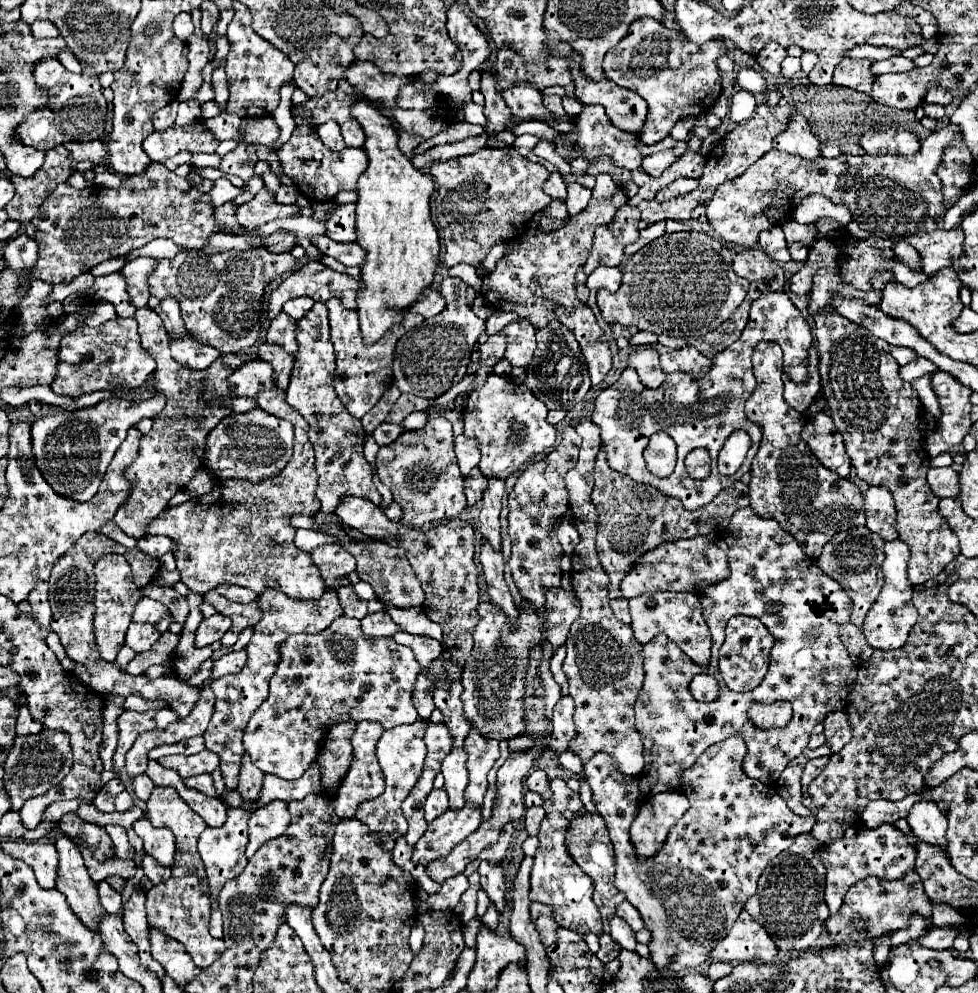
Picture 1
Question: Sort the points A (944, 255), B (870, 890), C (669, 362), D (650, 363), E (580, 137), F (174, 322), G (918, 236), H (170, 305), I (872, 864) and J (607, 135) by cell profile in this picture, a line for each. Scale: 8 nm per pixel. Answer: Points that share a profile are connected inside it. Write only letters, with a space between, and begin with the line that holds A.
A G
B
C
D
E J
F H
I

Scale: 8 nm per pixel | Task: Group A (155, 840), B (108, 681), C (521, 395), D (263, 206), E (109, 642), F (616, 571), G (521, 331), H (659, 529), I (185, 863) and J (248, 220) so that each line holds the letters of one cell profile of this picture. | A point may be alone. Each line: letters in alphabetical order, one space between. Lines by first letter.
A
B
C
D J
E
F H
G
I

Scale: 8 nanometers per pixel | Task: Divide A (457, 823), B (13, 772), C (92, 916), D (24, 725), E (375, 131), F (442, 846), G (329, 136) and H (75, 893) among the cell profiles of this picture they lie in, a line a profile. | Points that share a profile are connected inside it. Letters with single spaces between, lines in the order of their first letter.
A F
B
C H
D
E
G

